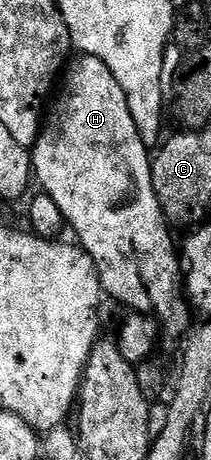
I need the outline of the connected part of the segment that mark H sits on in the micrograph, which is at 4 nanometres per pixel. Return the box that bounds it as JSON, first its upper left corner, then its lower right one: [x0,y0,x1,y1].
[32,55,191,342]

